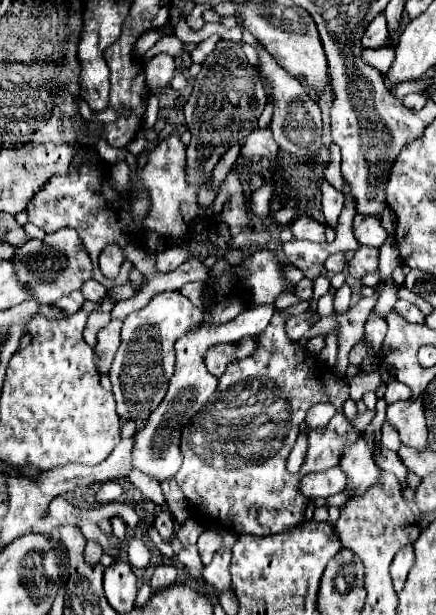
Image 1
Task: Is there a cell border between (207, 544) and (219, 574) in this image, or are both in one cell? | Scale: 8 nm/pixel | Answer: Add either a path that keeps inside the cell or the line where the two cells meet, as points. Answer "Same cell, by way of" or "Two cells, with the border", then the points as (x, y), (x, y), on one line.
Two cells, with the border (205, 566), (208, 566), (212, 562), (212, 559), (215, 557), (216, 551), (219, 551), (222, 547), (231, 549)

